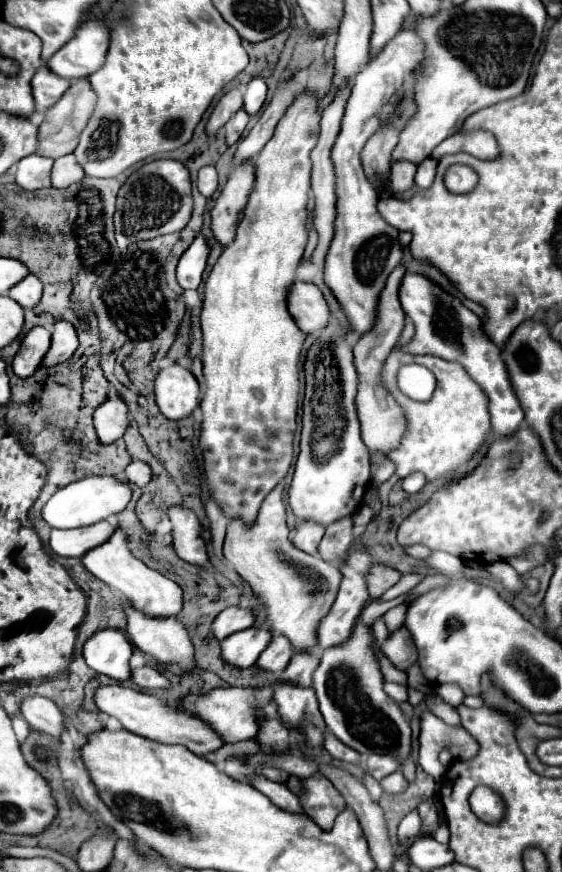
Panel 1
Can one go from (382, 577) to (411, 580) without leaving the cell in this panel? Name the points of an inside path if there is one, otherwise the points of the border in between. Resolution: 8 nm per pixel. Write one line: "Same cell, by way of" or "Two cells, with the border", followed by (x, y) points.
Two cells, with the border (379, 601), (380, 598), (389, 589), (391, 589), (391, 587), (394, 587), (399, 582), (399, 579), (401, 578), (402, 574)

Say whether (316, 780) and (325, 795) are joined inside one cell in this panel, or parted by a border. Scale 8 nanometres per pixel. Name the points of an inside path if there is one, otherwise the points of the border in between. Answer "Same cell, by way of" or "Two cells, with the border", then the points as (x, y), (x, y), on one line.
Same cell, by way of (317, 788)

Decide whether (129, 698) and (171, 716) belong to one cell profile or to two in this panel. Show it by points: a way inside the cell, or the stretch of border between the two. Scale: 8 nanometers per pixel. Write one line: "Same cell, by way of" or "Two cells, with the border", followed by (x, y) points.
Same cell, by way of (139, 713)

